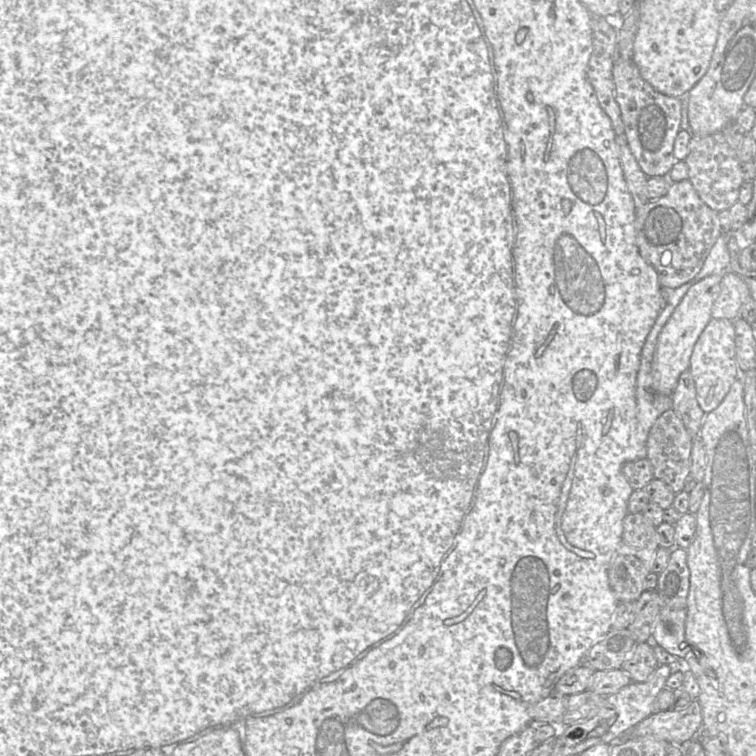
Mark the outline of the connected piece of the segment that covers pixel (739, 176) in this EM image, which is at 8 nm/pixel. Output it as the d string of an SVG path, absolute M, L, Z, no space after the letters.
M733 122L719 132L707 136L692 136L689 154L684 162L688 166L688 180L700 199L712 210L729 210L738 202L739 189L744 183L742 163L738 152L745 134Z

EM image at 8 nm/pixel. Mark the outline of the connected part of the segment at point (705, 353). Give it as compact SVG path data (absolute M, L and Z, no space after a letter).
M711 319L698 337L690 358L688 371L696 389L696 399L707 414L716 409L729 392L733 382L740 376L736 362L735 330L728 319Z

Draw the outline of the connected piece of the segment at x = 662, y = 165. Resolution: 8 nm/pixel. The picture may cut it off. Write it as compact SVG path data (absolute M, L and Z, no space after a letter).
M633 58L614 62L613 80L616 101L620 107L625 135L632 155L647 177L667 175L677 162L673 148L681 129L684 99L657 92L641 77Z

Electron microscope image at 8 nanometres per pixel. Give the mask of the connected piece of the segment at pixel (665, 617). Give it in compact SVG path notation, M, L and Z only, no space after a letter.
M662 610L652 633L655 645L669 654L685 658L689 652L685 641L685 622L687 610Z

